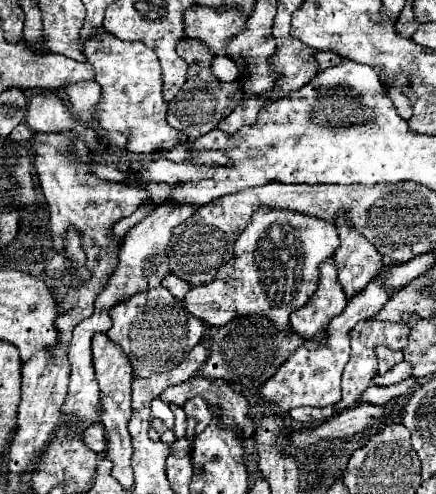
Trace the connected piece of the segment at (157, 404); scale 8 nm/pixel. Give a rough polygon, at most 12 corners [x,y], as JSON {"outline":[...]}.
{"outline":[[162,399],[152,401],[152,417],[166,427],[174,425],[174,413]]}

